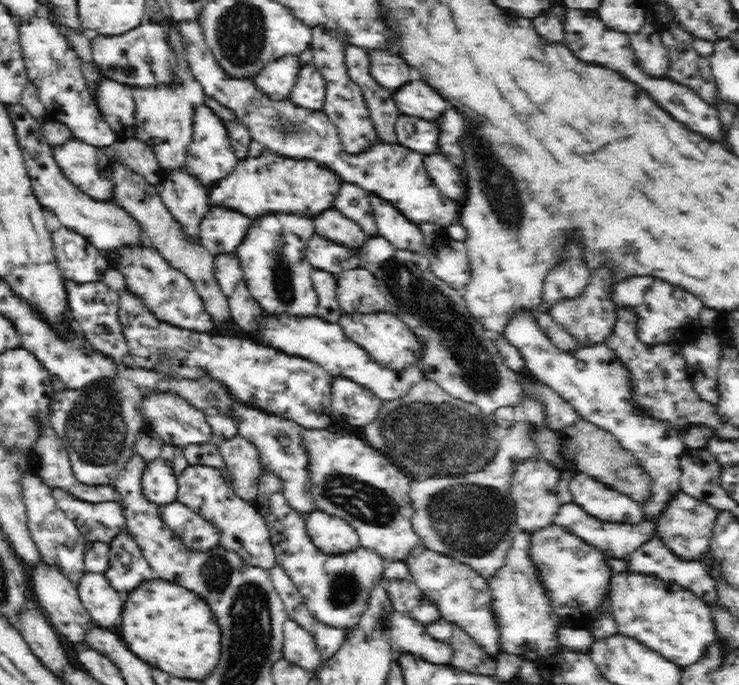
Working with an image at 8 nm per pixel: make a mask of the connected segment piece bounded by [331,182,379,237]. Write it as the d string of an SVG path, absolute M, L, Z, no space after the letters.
M341 182L331 204L332 208L340 210L345 216L360 224L368 237L379 236L370 194L358 185Z

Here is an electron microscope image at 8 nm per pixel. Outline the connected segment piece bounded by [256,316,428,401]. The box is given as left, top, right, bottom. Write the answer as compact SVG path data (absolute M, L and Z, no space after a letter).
M268 316L264 330L260 332L259 337L256 337L256 340L268 344L268 346L276 347L285 354L308 359L322 366L336 377L348 378L357 382L374 391L376 396L385 401L406 396L414 386L428 379L425 366L421 360L404 367L391 367L387 364L381 364L359 342L350 339L339 323L328 322L318 316L308 318Z

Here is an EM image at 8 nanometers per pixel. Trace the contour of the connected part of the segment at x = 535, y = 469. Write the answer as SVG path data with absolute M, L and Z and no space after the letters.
M544 458L520 462L516 476L512 480L512 496L515 501L515 521L522 533L532 536L554 525L554 518L560 506L560 498L556 490L558 478L558 470Z

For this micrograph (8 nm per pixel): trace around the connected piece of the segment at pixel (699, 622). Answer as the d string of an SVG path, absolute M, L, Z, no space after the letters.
M632 569L617 573L612 582L609 606L617 634L660 652L680 666L696 662L710 641L716 639L715 622L705 600L670 579Z

